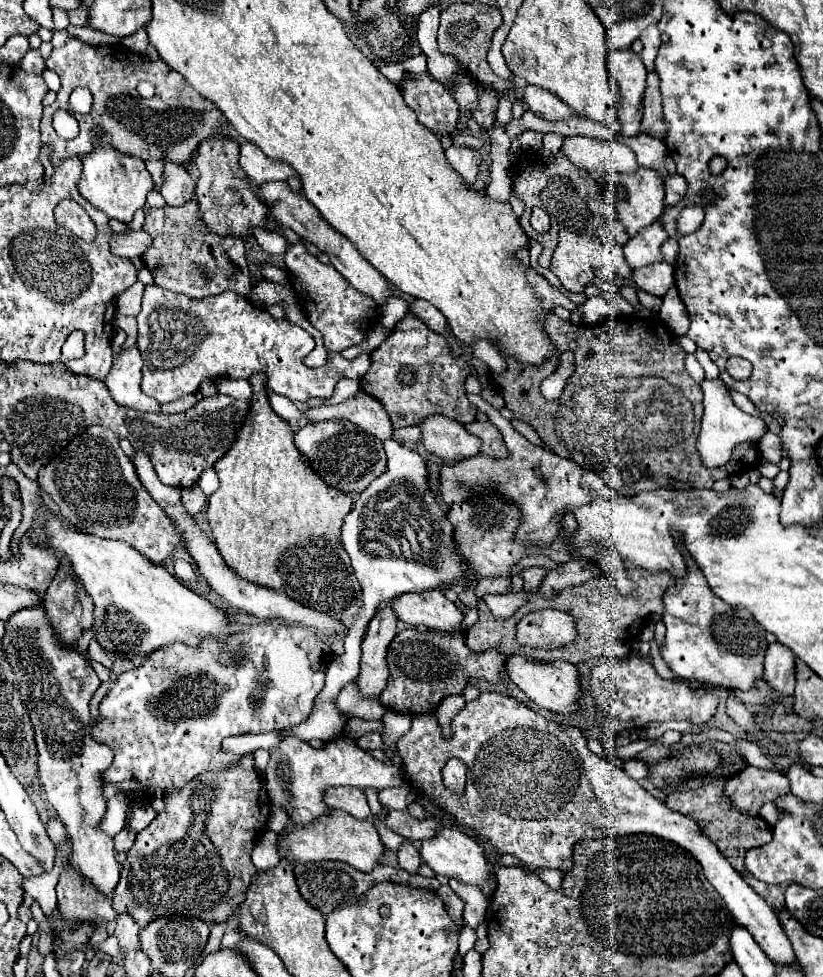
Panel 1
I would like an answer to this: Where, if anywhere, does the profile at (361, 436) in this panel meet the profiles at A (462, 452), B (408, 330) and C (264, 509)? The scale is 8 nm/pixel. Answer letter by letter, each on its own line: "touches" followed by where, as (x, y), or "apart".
A: apart
B: apart
C: touches (316, 472)

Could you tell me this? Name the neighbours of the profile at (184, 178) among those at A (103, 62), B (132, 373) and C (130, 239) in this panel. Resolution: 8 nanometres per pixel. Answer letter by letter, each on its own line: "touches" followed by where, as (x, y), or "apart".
A: touches (174, 163)
B: apart
C: apart

